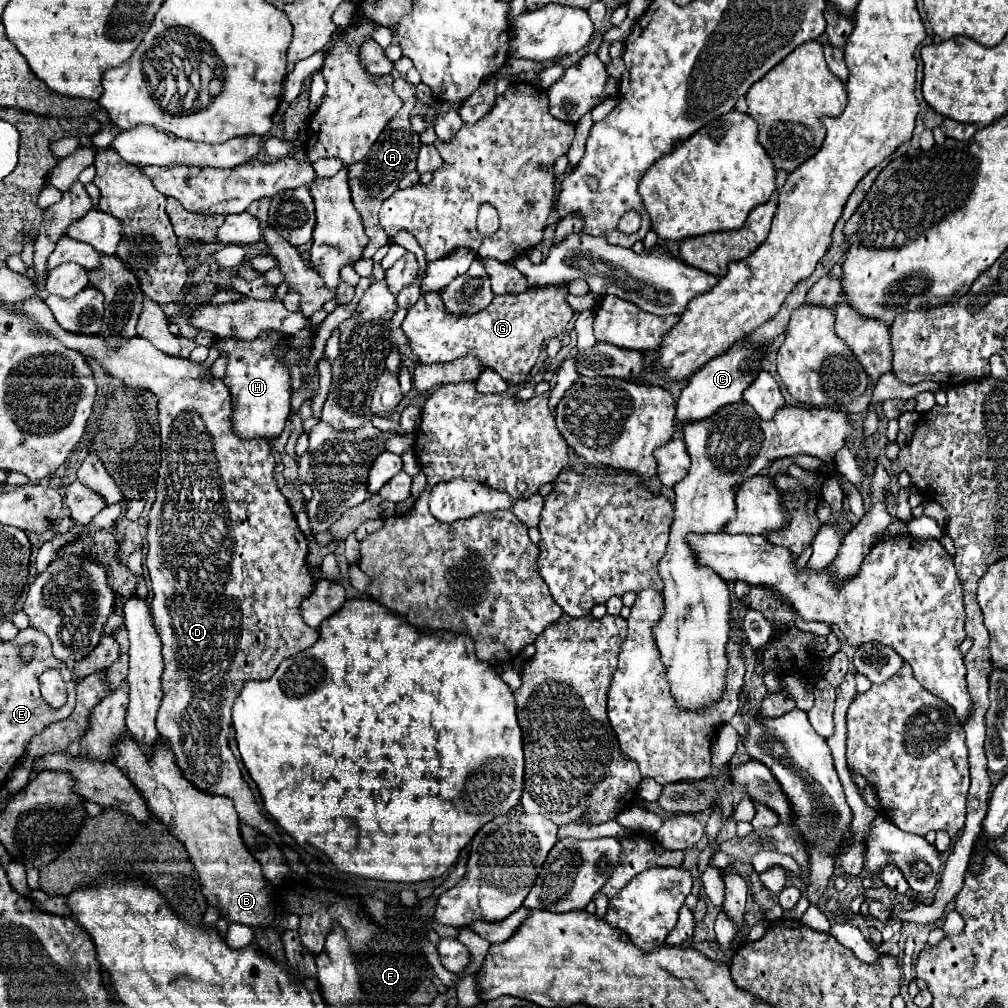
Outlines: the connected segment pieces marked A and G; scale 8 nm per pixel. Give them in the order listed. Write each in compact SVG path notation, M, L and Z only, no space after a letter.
M397 77L395 79L395 93L405 101L403 109L387 123L387 127L379 135L377 143L371 147L369 155L363 161L353 163L353 165L347 167L349 169L351 197L353 197L353 203L355 203L357 211L363 217L363 225L365 225L367 235L369 235L369 245L363 251L363 259L371 259L377 253L377 249L381 249L383 245L389 245L389 237L387 237L385 229L381 229L381 225L379 225L377 211L379 211L383 199L397 191L397 183L409 171L415 171L415 165L417 165L417 149L421 145L419 135L411 129L411 123L409 123L409 113L411 113L411 109L415 105L415 85L407 83L403 77Z
M567 283L529 287L517 295L493 297L491 305L481 313L453 317L441 301L441 291L427 291L413 307L407 309L401 329L409 339L411 351L421 363L445 363L463 355L473 355L483 363L483 367L491 367L507 383L519 385L537 365L545 341L551 335L561 337L567 331L573 317L567 295Z

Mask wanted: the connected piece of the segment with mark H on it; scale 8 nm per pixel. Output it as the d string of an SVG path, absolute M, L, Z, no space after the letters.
M267 333L261 335L259 339L251 341L251 343L239 343L235 345L233 341L223 341L223 353L229 355L229 365L227 365L227 373L225 373L225 385L231 391L231 421L233 421L233 433L243 439L243 441L251 441L251 439L273 439L279 437L285 421L291 413L291 383L289 383L289 371L279 363L279 359L271 353L271 349L275 347L275 343L279 343L281 339L285 339L283 333Z

